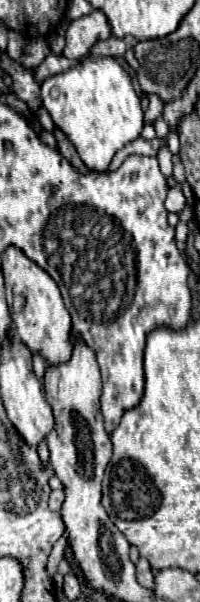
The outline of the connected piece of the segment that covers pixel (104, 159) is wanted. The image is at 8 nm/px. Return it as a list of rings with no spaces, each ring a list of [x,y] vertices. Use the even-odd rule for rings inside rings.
[[[114,57],[86,59],[78,67],[58,73],[42,83],[42,105],[54,125],[70,139],[90,171],[106,171],[116,151],[140,137],[144,113],[132,79]],[[58,87],[58,91],[52,91]]]

